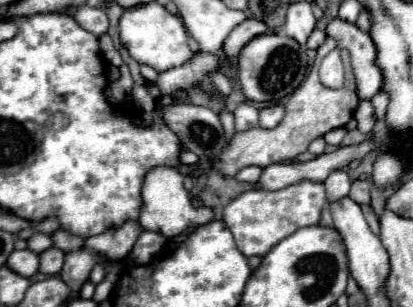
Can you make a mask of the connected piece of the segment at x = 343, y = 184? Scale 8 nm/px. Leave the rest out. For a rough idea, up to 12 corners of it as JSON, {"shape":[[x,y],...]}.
{"shape":[[345,171],[325,179],[327,201],[349,195],[351,179]]}

